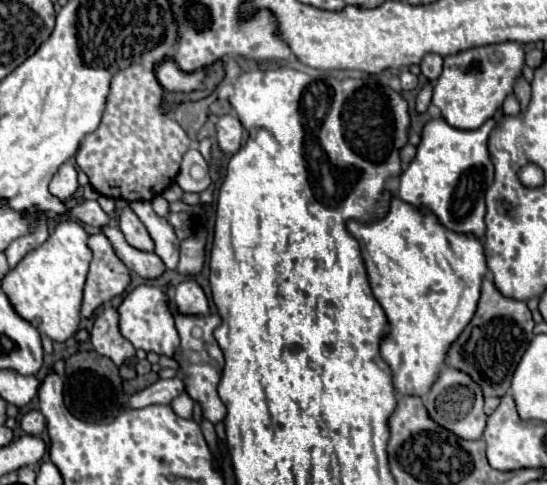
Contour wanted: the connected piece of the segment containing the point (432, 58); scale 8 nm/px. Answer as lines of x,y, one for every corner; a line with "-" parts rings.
428,53
428,55
422,59
420,69
422,69
422,73
428,77
428,81
434,83
434,81
440,77
440,73
442,73
442,65
444,65
444,61
442,61
440,55

